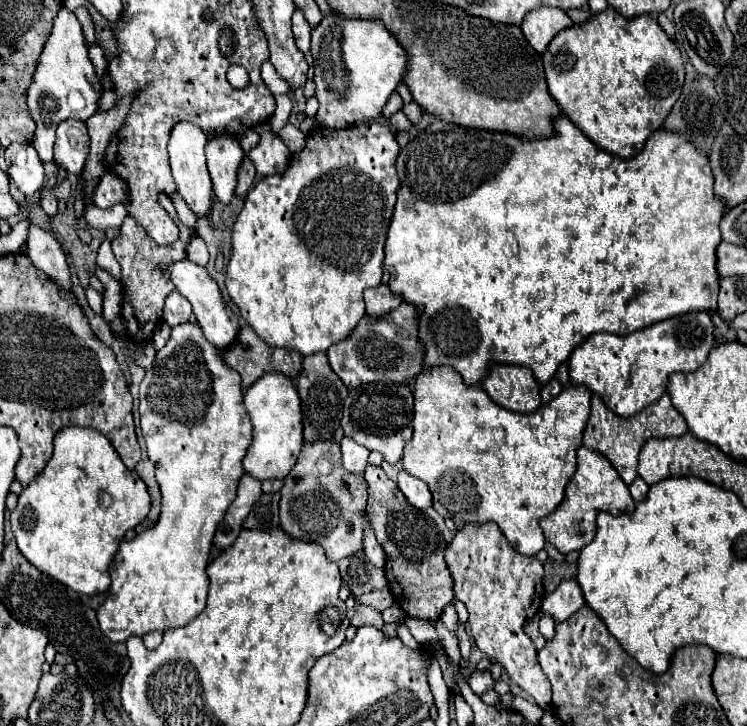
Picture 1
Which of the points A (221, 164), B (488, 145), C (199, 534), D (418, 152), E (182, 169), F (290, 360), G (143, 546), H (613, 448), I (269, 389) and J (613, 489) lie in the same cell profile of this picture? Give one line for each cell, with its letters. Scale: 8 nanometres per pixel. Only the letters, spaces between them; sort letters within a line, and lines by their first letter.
A
B D
C G
E
F
H
I
J

